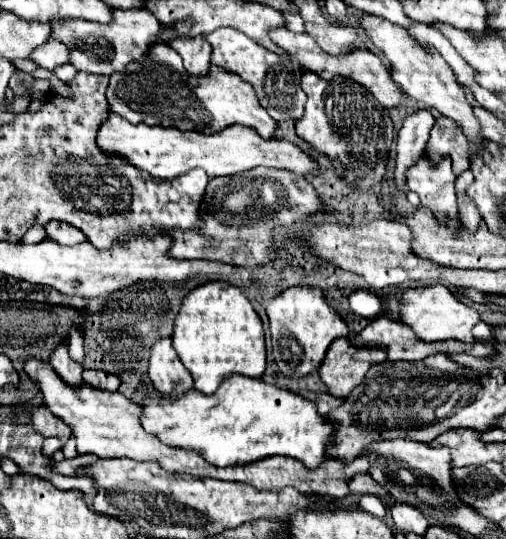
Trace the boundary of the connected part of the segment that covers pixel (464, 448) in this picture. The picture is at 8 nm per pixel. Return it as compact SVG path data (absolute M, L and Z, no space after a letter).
M476 430L453 431L450 445L453 467L480 466L488 462L488 444L480 440L480 432Z

